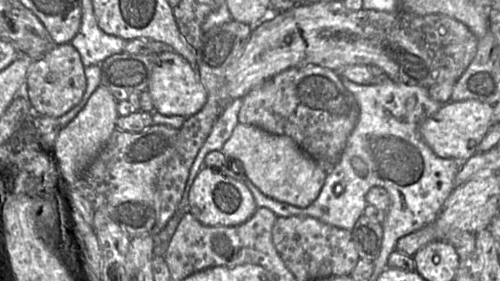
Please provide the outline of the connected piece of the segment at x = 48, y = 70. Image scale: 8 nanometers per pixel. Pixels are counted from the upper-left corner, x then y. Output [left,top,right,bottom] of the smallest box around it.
[18,43,87,118]

